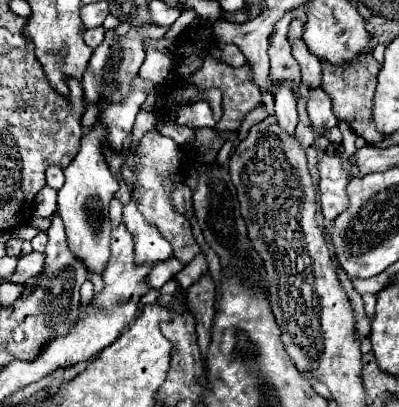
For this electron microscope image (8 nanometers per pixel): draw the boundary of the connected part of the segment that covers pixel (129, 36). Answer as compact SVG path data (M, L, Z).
M120 23L114 31L106 31L106 39L100 47L94 49L94 55L90 59L88 71L84 75L84 91L86 91L86 103L90 105L88 111L82 117L82 129L88 131L94 127L98 119L98 111L104 111L110 103L118 103L124 99L130 91L132 79L138 73L140 65L144 63L144 51L142 51L142 39L144 37L164 37L168 33L166 27L160 25L146 25L146 27L134 27L130 23Z

